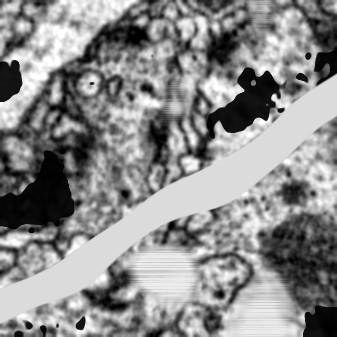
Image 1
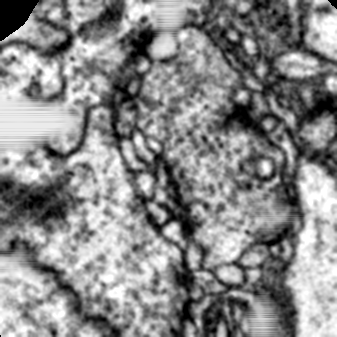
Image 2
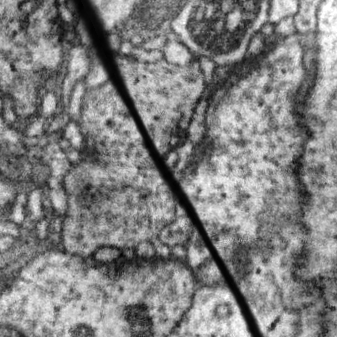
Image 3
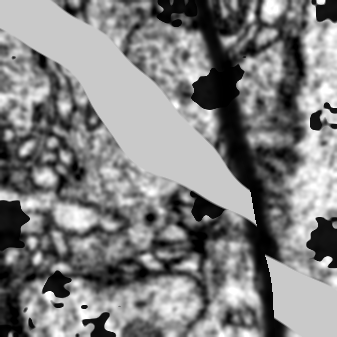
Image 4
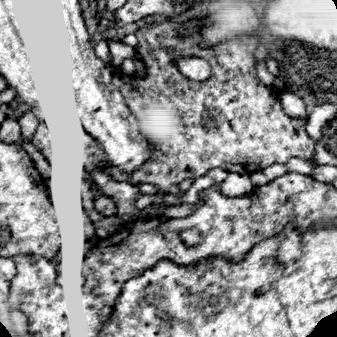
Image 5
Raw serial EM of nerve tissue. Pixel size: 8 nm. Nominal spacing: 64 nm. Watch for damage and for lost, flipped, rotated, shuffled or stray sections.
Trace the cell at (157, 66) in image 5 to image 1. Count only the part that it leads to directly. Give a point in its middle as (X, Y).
(113, 203)

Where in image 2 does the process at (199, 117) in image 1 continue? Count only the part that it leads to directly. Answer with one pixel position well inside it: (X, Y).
(158, 216)

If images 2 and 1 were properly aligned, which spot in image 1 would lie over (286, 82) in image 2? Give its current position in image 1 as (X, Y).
(17, 138)

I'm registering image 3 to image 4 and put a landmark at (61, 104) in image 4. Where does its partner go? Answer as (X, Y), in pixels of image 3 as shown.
(73, 82)

